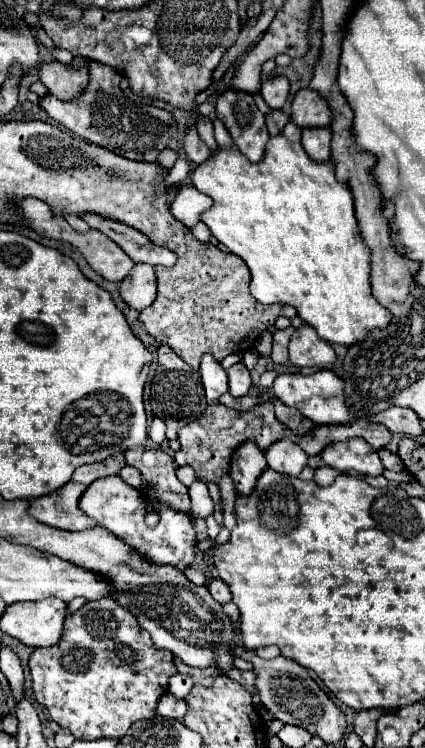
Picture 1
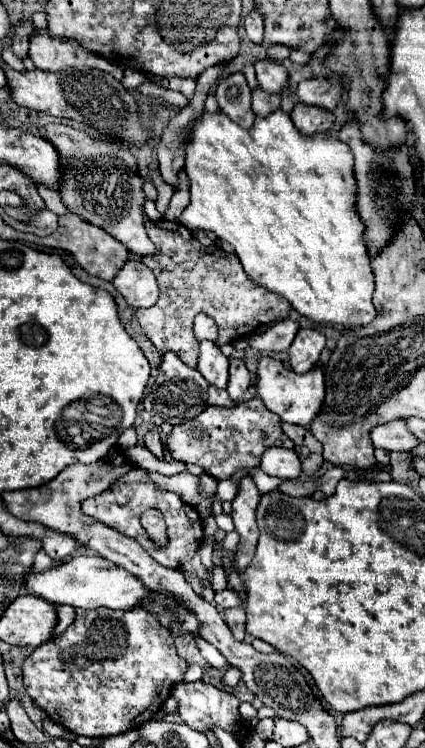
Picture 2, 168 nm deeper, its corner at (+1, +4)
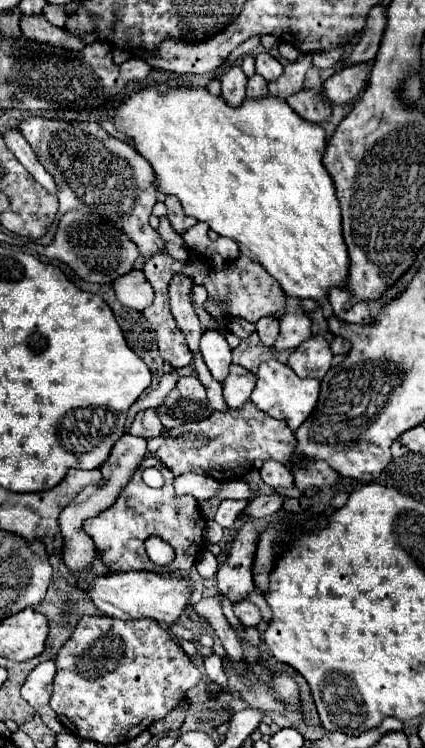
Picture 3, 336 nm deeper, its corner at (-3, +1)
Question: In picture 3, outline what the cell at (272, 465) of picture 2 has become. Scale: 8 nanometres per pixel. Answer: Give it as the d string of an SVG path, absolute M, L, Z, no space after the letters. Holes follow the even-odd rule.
M267 460L259 470L263 482L275 490L279 488L291 488L293 486L293 472L283 462Z

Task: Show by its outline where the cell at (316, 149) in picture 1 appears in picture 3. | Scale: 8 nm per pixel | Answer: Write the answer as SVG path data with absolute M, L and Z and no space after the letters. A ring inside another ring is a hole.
M301 90L287 98L287 104L299 112L299 116L307 122L321 124L331 118L331 104L321 96L321 92L315 90Z

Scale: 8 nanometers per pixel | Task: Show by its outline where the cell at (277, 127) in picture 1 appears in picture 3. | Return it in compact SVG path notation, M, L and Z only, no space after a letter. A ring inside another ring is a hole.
M253 74L247 82L247 96L249 98L265 98L269 94L267 80L263 80L259 74Z

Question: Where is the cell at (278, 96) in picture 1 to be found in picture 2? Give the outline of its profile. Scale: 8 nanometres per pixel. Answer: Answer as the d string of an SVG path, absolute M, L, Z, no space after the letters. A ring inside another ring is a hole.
M259 59L255 63L255 71L257 71L257 81L259 87L265 89L267 93L281 93L281 89L285 87L289 73L287 69L271 59Z

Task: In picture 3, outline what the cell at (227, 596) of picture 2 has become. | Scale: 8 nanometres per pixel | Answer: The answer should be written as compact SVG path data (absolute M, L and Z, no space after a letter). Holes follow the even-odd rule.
M239 600L233 606L233 614L241 620L243 626L257 626L261 620L261 612L255 604L251 604L249 600Z

